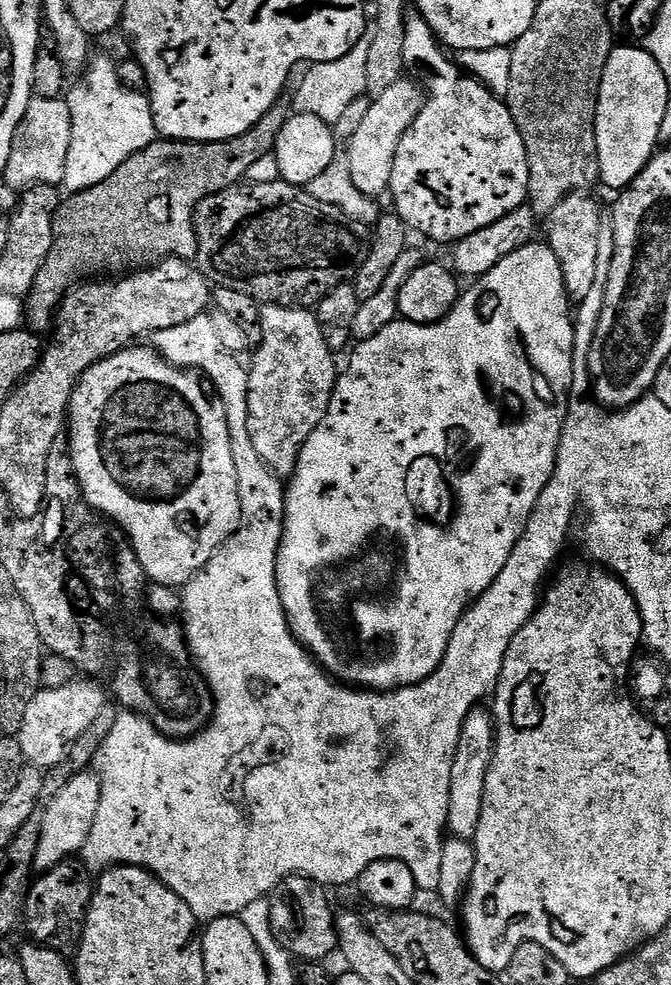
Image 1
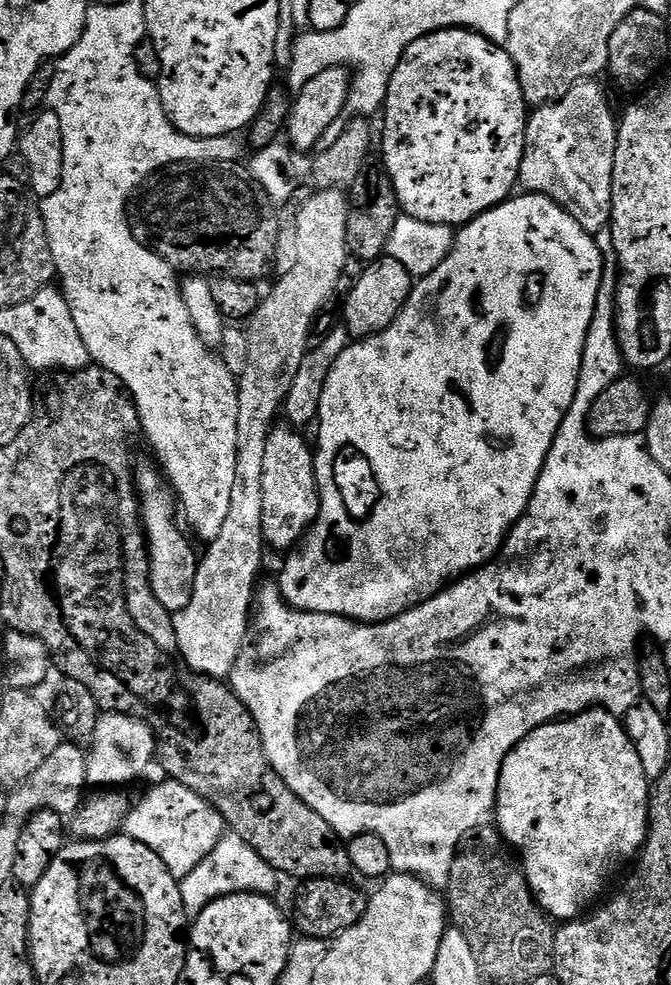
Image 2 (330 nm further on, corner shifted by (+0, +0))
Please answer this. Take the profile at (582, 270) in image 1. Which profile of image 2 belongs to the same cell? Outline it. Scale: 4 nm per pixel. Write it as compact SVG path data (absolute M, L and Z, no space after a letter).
M596 82L575 84L559 100L539 105L528 117L519 187L538 196L549 196L554 203L572 215L574 222L578 222L582 230L593 234L605 231L612 218L617 127L617 113L612 113L603 90L596 85Z

